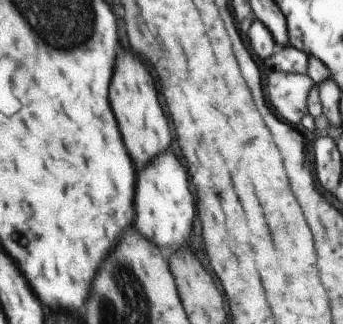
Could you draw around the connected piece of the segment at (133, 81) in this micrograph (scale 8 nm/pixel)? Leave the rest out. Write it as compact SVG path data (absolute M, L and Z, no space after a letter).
M120 53L118 69L114 69L114 85L110 85L110 105L114 105L114 117L118 117L118 125L122 125L122 137L126 137L126 145L130 145L130 153L134 153L134 161L138 161L138 165L144 165L156 157L156 153L166 151L168 141L172 141L168 133L168 121L156 97L154 81L142 61L132 53Z

